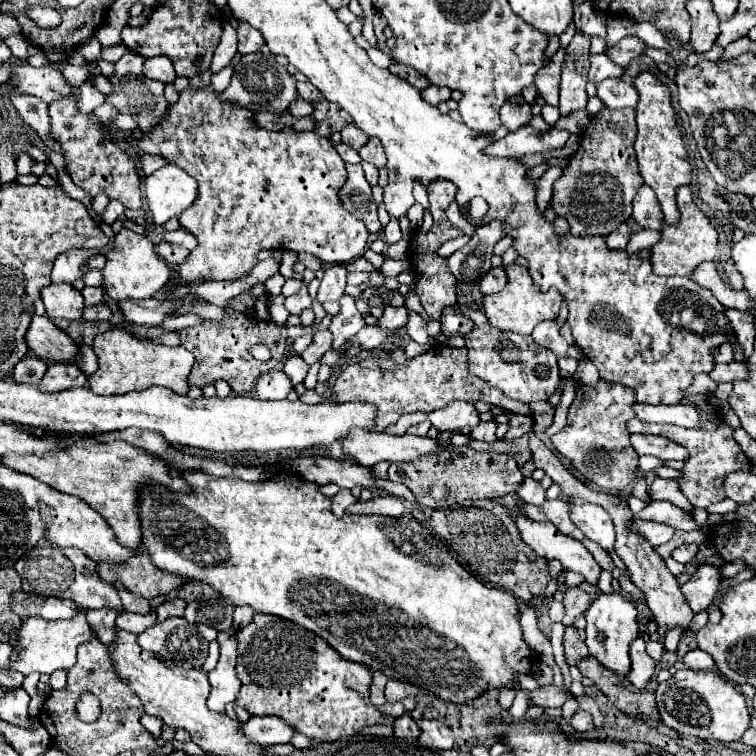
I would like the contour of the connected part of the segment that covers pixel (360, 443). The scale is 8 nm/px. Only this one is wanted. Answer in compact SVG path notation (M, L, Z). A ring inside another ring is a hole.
M354 429L352 435L348 439L342 441L342 451L344 455L352 455L352 459L356 459L360 465L374 465L380 461L388 461L388 463L410 463L420 459L424 453L436 453L440 447L440 443L436 443L430 437L414 437L414 435L388 435L388 433L368 433L362 429Z

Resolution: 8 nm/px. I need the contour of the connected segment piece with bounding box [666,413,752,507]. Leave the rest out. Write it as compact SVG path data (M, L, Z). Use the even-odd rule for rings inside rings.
M700 413L702 419L702 429L682 429L682 427L672 427L666 425L666 437L684 445L690 453L688 461L684 463L682 469L682 479L678 479L682 493L690 499L694 507L708 507L710 503L724 501L724 479L732 471L750 471L752 465L740 445L732 439L732 429L724 425L722 421L708 421L704 413Z

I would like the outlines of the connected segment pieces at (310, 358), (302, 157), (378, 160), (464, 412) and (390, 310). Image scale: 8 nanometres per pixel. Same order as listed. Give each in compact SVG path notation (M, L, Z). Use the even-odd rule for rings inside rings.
M328 329L326 331L318 331L318 333L314 333L312 343L302 351L302 359L308 365L314 365L330 349L332 349L332 333Z
M212 87L202 91L186 89L180 93L178 103L170 107L164 123L136 141L136 147L144 153L166 157L198 181L200 193L196 203L178 217L180 225L198 239L198 247L178 267L178 279L182 283L240 279L258 263L256 253L262 249L306 251L328 265L346 265L366 251L368 229L342 207L338 197L348 171L346 163L332 147L332 141L328 137L320 137L316 131L282 133L258 129L250 115L252 111L238 105L220 103L220 95L214 93Z
M368 139L368 143L358 151L362 161L368 161L368 163L374 163L378 169L386 165L386 155L384 155L384 149L382 149L382 143L378 139Z
M464 401L448 403L440 411L428 413L428 419L438 431L454 431L454 429L462 429L462 427L472 429L472 427L476 427L480 423L478 411L474 409L474 405L464 403Z
M384 307L384 315L378 319L378 325L382 329L394 331L398 327L406 325L406 307Z

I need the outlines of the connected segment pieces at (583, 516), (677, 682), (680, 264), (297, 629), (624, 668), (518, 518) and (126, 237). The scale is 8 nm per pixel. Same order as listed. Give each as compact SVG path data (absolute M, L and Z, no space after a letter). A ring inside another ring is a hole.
M584 503L584 505L572 505L570 507L572 523L590 539L602 545L604 551L610 551L614 547L614 523L610 515L600 505Z
M678 669L668 681L656 687L656 701L662 721L684 737L730 743L742 739L744 731L750 727L750 713L744 695L716 671Z
M680 187L678 195L678 209L682 213L682 219L676 227L664 225L662 241L654 245L652 251L652 271L656 275L680 275L680 277L692 277L694 269L704 261L714 261L718 253L718 233L710 225L708 217L698 209L698 205L692 201L690 187Z
M256 615L250 625L240 629L238 633L238 679L242 681L240 693L236 703L244 709L248 709L252 715L276 715L296 727L296 731L318 739L322 743L342 741L342 737L352 737L358 729L384 723L392 725L392 717L382 717L380 711L376 711L370 705L370 683L372 683L372 671L360 663L352 663L342 659L324 639L314 635L312 631L306 631L304 627L284 621L276 615Z
M602 593L600 597L596 597L588 611L584 613L586 619L586 645L590 649L590 655L594 659L598 659L604 667L620 673L620 675L628 675L630 671L630 655L628 655L628 647L630 643L640 635L638 629L638 611L632 599L620 595L620 593Z
M512 513L512 519L516 521L522 541L530 545L536 555L544 559L558 559L568 571L582 573L588 583L598 581L602 569L582 541L556 531L556 525L548 521L534 521L520 513Z
M122 229L114 237L112 245L104 251L104 257L106 257L106 265L102 269L102 287L106 289L106 295L114 301L152 297L170 279L170 269L166 261L156 255L154 243L148 237L138 235L130 229Z

